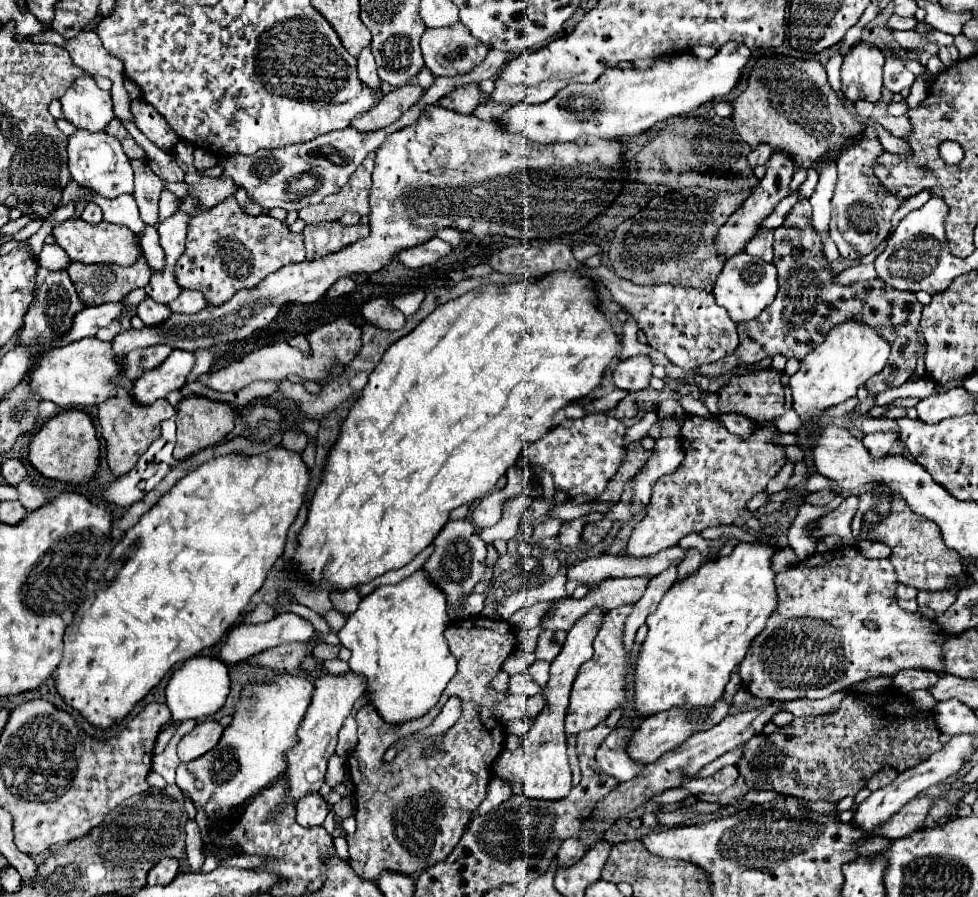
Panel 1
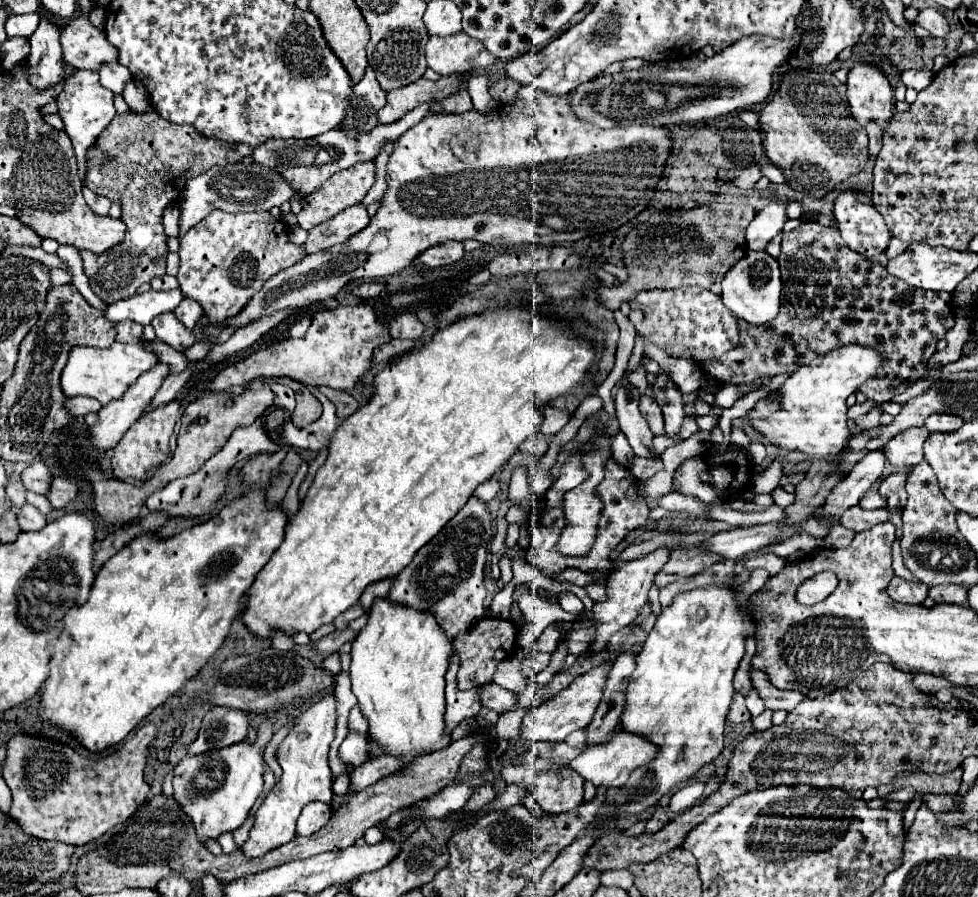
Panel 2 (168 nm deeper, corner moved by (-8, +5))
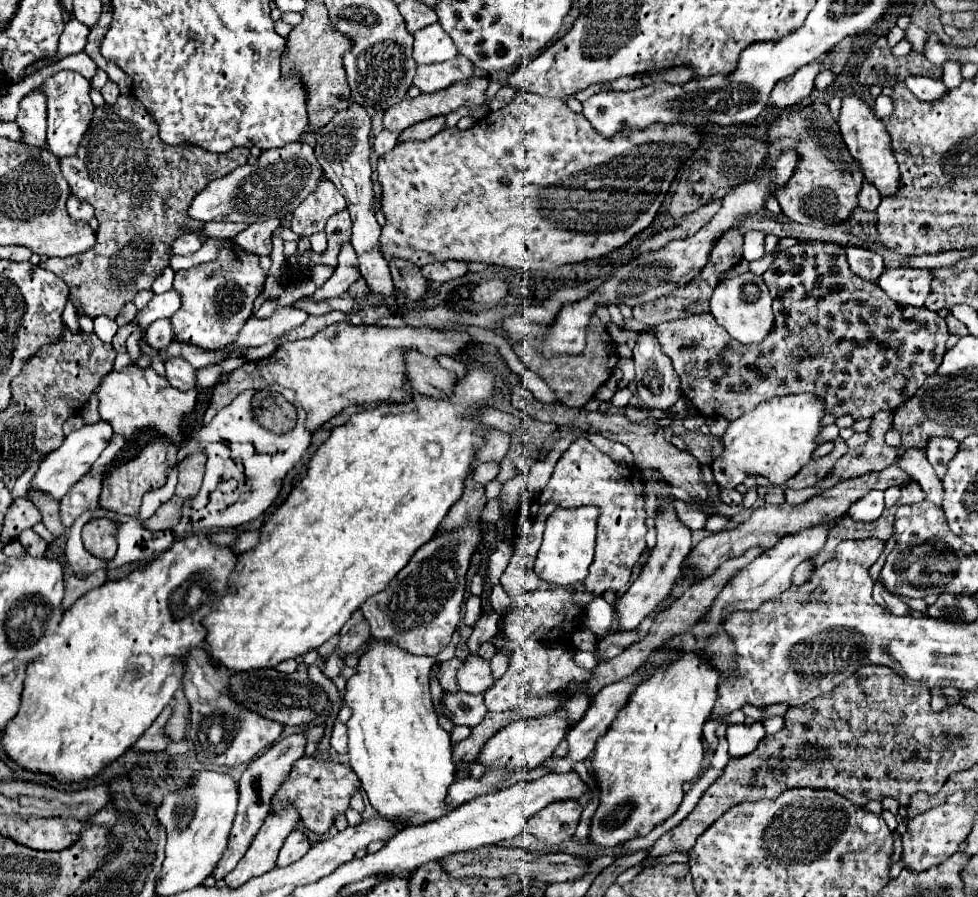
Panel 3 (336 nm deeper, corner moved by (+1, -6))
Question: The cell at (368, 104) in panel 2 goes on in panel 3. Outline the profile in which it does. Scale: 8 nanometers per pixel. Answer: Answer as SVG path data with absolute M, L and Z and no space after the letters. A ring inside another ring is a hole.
M349 101L351 105L343 111L339 111L327 125L323 125L315 133L315 155L319 165L325 169L325 177L337 185L337 189L347 197L347 209L351 213L353 221L353 235L351 245L359 259L359 271L365 277L367 285L381 293L391 295L393 293L393 281L389 273L389 265L379 253L379 235L381 227L375 221L375 203L377 197L373 193L373 181L371 181L371 165L369 165L369 131L371 131L371 117L365 111L363 105L357 101Z

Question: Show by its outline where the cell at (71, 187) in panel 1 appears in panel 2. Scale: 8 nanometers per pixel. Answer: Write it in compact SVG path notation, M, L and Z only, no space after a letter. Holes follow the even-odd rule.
M148 108L142 114L116 114L86 152L86 186L112 202L118 200L118 204L122 204L120 220L126 224L126 236L122 244L116 244L110 252L80 252L84 274L88 276L92 290L104 302L114 304L134 296L144 282L162 276L166 272L168 256L166 234L162 228L164 208L178 202L188 178L200 176L200 172L206 172L216 164L238 164L242 158L250 156L250 152L252 148L248 144L230 144L202 136L190 124L170 124L168 120L162 120L154 108Z

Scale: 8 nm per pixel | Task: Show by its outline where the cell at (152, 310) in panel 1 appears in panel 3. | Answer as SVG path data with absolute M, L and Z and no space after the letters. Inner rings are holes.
M171 357L165 361L167 369L167 379L173 383L173 387L185 391L195 387L195 367L187 363L183 357Z

